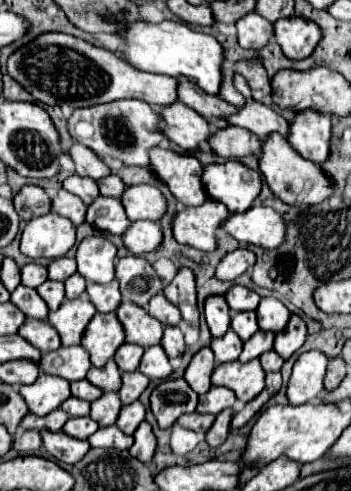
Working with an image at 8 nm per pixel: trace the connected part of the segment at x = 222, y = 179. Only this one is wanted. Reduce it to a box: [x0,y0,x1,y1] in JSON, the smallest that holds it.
[201,161,261,213]

